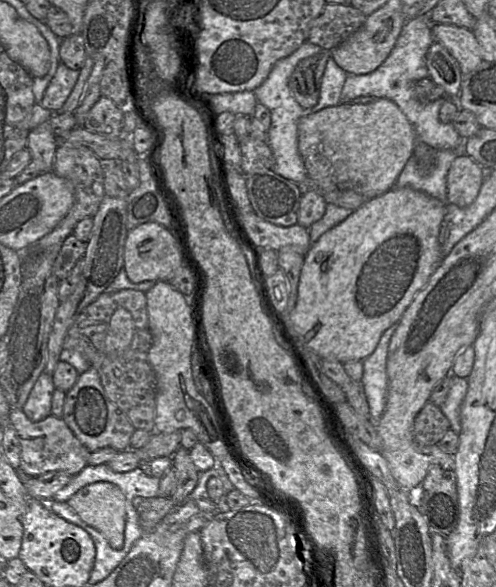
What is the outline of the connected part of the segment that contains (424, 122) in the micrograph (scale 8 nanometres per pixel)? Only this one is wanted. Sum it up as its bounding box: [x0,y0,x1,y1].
[340,16,464,150]

